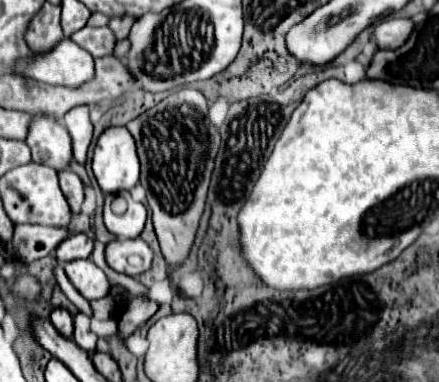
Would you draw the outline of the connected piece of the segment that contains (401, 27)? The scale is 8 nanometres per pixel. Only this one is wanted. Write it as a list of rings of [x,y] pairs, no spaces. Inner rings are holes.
[[[388,19],[382,21],[376,31],[374,31],[374,43],[378,49],[398,49],[404,45],[404,41],[410,37],[414,31],[414,21],[412,19]]]

